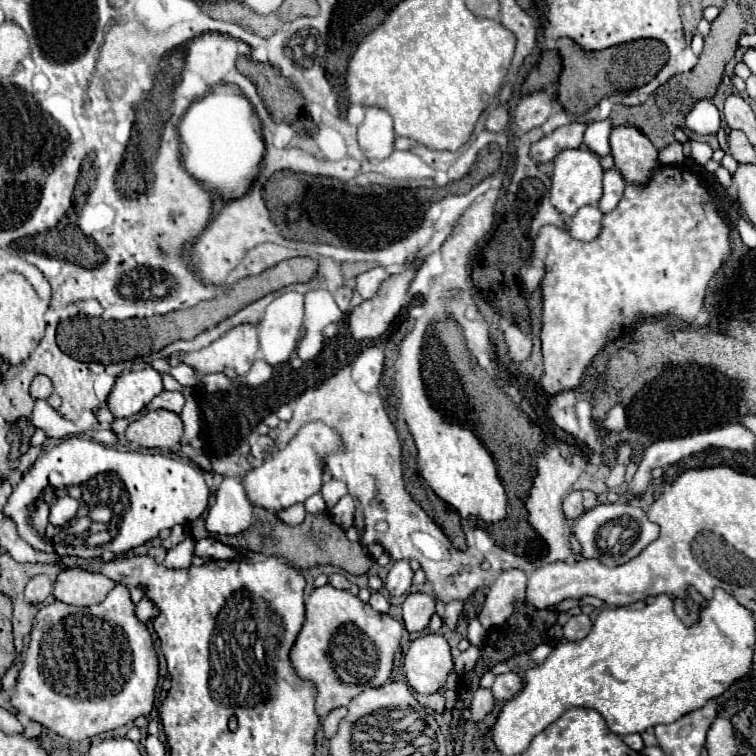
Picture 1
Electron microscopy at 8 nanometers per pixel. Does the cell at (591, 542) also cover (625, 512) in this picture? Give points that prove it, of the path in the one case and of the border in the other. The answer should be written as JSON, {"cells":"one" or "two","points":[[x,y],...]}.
{"cells":"one","points":[[590,541],[593,515]]}

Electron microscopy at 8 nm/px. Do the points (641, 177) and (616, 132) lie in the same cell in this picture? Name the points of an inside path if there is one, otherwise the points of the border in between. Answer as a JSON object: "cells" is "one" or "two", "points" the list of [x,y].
{"cells":"one","points":[[623,167]]}

